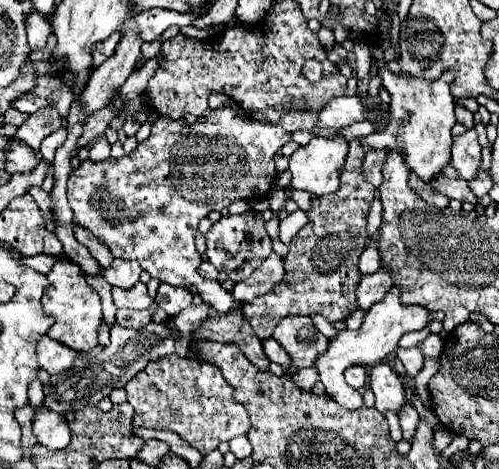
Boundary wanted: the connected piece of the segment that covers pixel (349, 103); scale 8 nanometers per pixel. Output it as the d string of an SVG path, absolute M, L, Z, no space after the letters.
M335 97L331 99L325 107L323 113L319 113L319 127L325 129L339 129L339 127L347 127L351 123L357 121L365 121L365 105L359 97Z

